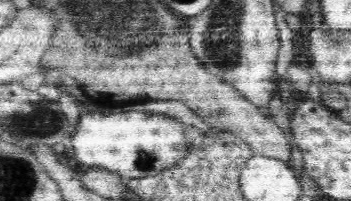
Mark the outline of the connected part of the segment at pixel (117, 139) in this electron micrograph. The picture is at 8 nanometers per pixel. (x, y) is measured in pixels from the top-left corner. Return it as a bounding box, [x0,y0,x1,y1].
[65,111,189,180]

